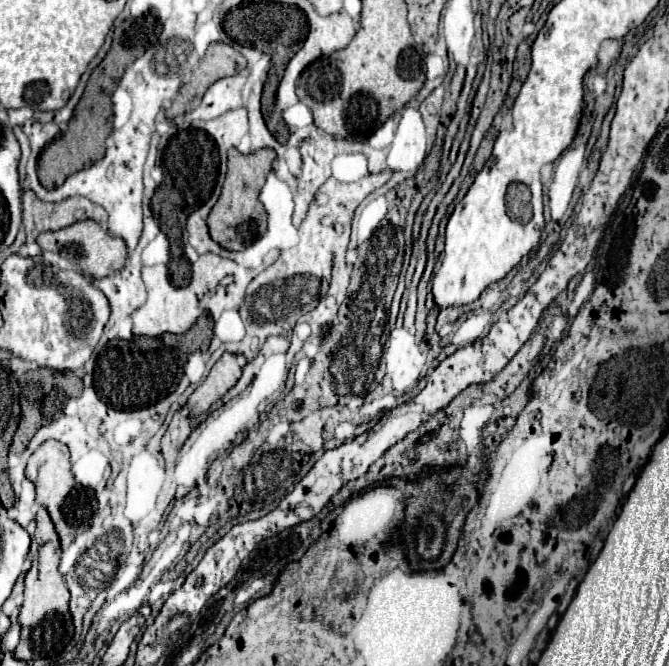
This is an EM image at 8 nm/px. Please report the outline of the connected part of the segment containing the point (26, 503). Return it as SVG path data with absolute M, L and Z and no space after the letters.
M24 482L24 488L22 488L22 494L20 494L20 500L18 500L18 522L22 526L28 526L28 522L34 518L34 490L30 490L30 482Z

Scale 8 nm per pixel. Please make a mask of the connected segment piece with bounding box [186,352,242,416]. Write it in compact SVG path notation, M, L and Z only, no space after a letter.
M222 354L222 358L212 366L208 378L198 386L186 402L186 410L190 416L204 414L214 402L218 402L238 380L242 368L236 362L234 354Z

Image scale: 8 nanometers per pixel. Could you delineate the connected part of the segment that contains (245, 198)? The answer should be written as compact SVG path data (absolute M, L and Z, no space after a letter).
M236 148L228 150L228 172L222 194L208 216L210 236L216 244L226 250L244 250L248 244L256 242L266 232L266 210L258 202L258 194L264 186L266 174L272 170L274 150L258 150L252 154L240 154Z

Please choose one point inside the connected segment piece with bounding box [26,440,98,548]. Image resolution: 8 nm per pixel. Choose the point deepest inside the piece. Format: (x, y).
(49, 468)

